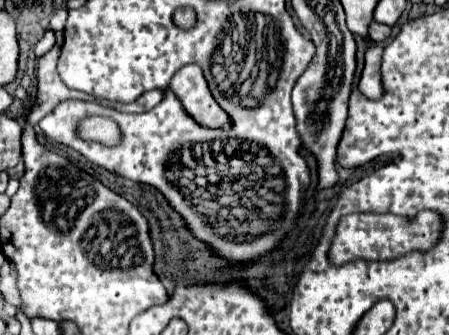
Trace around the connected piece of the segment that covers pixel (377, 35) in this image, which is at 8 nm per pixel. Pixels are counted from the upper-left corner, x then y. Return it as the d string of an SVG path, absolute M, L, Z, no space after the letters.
M372 21L372 23L370 23L370 27L368 27L368 33L370 33L370 39L378 43L378 41L388 39L388 37L390 37L390 33L392 33L392 29L390 29L388 25L382 25L382 23Z

